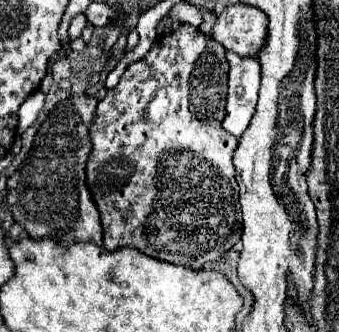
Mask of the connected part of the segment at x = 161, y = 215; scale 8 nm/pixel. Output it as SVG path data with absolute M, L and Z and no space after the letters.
M181 24L177 30L159 34L151 46L151 50L137 62L129 64L125 74L121 76L119 84L111 90L107 90L105 98L97 104L95 120L89 128L91 138L91 154L85 166L85 182L93 196L93 202L101 214L101 226L103 226L103 242L105 250L113 252L125 246L137 248L143 254L165 260L171 264L181 264L193 270L203 268L205 262L219 260L229 248L233 248L241 238L241 210L239 210L239 192L237 192L237 180L235 180L235 166L233 166L233 152L237 148L237 138L229 136L229 132L223 130L221 120L225 116L225 98L227 98L227 74L229 74L229 62L227 62L227 50L213 40L211 36L205 36L201 30Z

